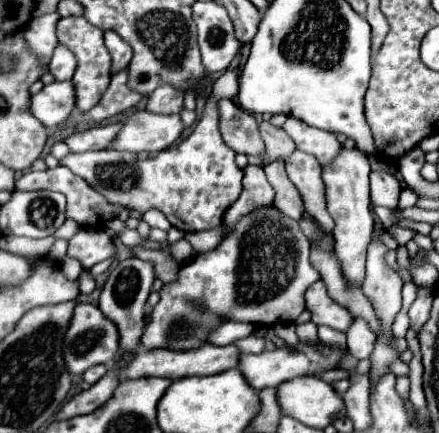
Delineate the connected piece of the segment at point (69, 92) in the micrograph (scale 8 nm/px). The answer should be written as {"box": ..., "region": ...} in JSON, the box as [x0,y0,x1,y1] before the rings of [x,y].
{"box":[31,80,75,130],"region":[[[71,80],[53,82],[31,96],[31,112],[37,114],[49,130],[63,124],[75,110],[75,86]]]}

